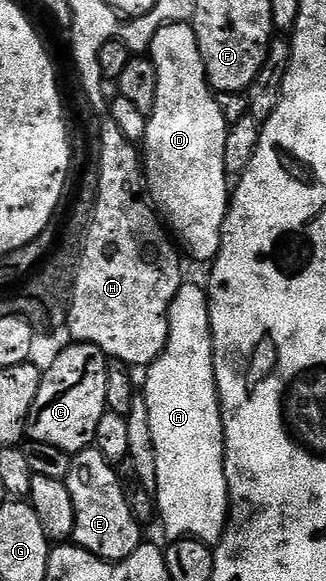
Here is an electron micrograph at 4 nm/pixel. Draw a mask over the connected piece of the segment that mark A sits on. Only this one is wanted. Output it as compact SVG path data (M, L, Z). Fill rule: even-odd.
M184 284L180 286L177 296L173 296L173 304L169 308L167 319L169 320L169 336L165 348L159 359L146 367L147 379L144 380L143 386L141 382L141 397L149 412L149 428L153 432L153 448L157 460L157 484L153 491L154 497L157 499L157 514L158 517L159 514L163 517L163 526L167 529L168 539L195 538L198 542L218 544L223 538L223 529L227 526L227 481L223 467L223 421L219 411L219 393L215 387L215 361L213 360L213 340L211 339L211 321L209 320L206 289L202 285Z

